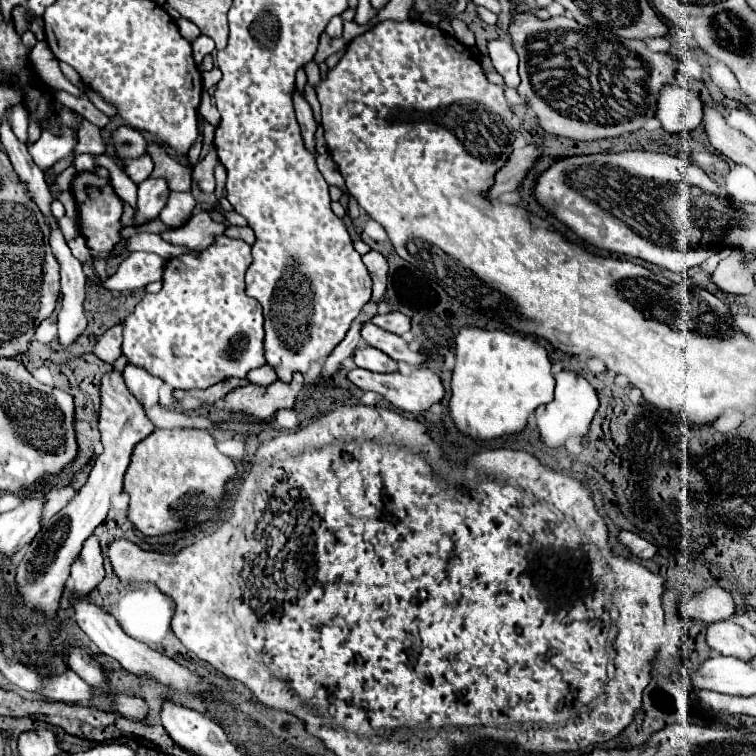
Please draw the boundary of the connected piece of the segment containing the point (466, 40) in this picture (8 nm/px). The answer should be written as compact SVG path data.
M452 19L452 29L454 29L454 35L456 39L460 39L464 45L472 47L474 45L474 33L468 29L468 25L460 19Z

